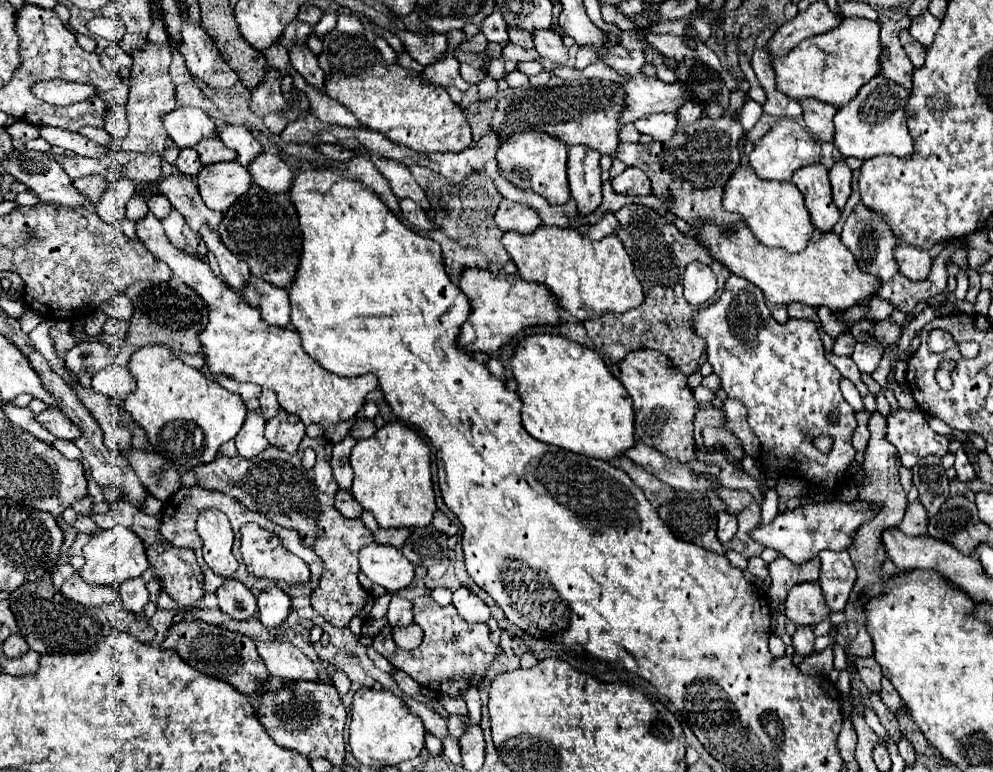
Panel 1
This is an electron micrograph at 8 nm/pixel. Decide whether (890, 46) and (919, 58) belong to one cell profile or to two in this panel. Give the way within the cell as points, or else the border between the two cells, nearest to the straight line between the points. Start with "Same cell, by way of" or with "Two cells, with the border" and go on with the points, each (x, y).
Two cells, with the border (908, 30), (901, 30), (899, 38), (909, 60), (913, 63), (914, 69)

